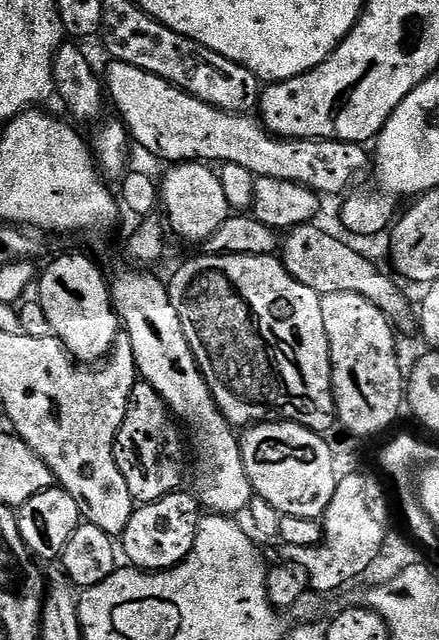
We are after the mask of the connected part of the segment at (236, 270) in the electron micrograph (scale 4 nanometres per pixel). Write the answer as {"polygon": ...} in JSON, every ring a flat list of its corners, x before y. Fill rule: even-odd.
{"polygon":[[202,254,197,256,194,260,189,260,177,273,173,276,173,281,168,281,169,297,175,306,175,310,179,314,179,322,183,322,183,334,187,338,187,346,191,346,191,354,197,363,197,369,203,374,203,378,207,382,207,386,211,390,211,394,215,398,215,402,219,406,219,410,224,416,229,419,230,424,234,426,252,426,255,424,264,424,266,422,276,422,279,420,286,420,292,424,298,424,304,428,310,428,311,431,318,434,328,433,329,427,334,427,335,417,337,415,337,407,333,404,333,375,331,374,331,358,329,357,329,343,327,342,327,330,323,330,323,310,321,309,321,297,317,295,315,290,311,290,307,286,303,286,303,282,299,282,291,273,286,270,285,265,281,263,276,255,272,256,210,256]]}

